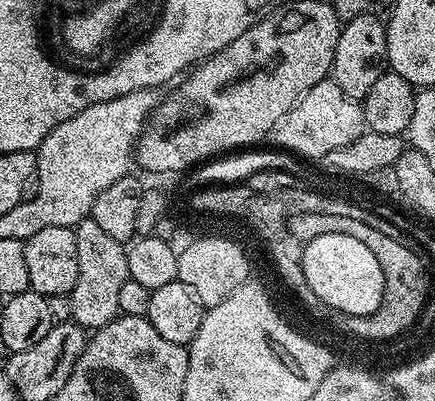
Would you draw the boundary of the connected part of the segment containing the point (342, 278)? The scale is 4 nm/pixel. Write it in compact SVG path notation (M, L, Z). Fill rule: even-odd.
M325 233L325 237L313 237L302 248L303 272L309 289L324 305L324 308L340 311L343 315L371 316L381 305L383 296L383 274L381 265L377 265L377 257L366 245L361 245L353 237L345 237L345 233Z

